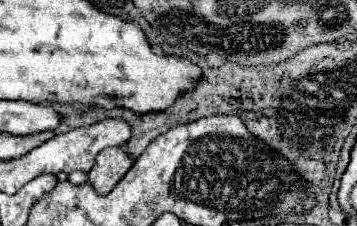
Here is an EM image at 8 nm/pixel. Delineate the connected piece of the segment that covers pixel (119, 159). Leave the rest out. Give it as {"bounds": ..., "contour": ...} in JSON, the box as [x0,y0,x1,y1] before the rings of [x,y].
{"bounds":[89,147,133,195],"contour":[[[121,147],[103,149],[97,155],[93,169],[89,171],[89,183],[95,187],[99,195],[107,195],[131,169],[131,165],[133,161]]]}

